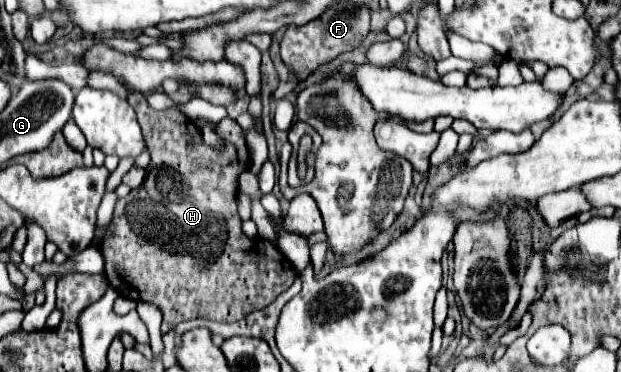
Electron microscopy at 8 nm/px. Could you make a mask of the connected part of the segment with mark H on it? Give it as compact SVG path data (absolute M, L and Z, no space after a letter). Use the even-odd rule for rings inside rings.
M130 90L128 94L128 102L130 106L136 110L136 116L138 116L138 122L142 126L142 134L144 134L144 140L146 140L146 146L150 150L150 164L146 168L146 178L144 182L134 188L126 198L120 198L116 202L116 208L114 208L114 216L112 216L112 222L108 224L102 240L100 240L100 254L104 258L104 276L108 280L110 286L114 286L118 290L120 296L132 296L132 292L138 294L138 300L142 302L150 302L154 306L158 306L164 314L164 320L162 320L162 332L170 332L174 326L178 326L180 322L184 320L192 320L192 318L208 318L208 320L214 320L214 322L236 322L240 318L244 318L246 314L250 314L252 310L260 310L260 308L266 308L268 304L272 304L284 290L288 290L292 286L292 282L298 278L298 272L296 268L288 262L288 258L282 254L282 250L278 246L274 246L272 242L264 240L264 238L256 238L256 240L250 240L246 238L246 234L240 230L240 216L238 216L238 208L236 208L236 198L238 198L238 176L240 172L244 170L250 170L250 150L246 146L246 138L244 138L244 130L236 124L236 120L232 118L224 118L218 122L216 126L216 134L224 140L224 148L222 150L216 150L216 148L210 148L204 138L202 138L202 132L200 128L190 120L186 118L182 112L178 110L152 110L146 102L146 96L144 94L136 94ZM244 258L246 258L246 292L244 292L244 276L242 276L242 270L244 270Z

